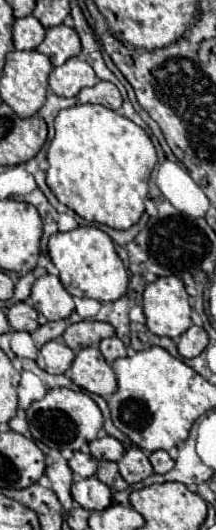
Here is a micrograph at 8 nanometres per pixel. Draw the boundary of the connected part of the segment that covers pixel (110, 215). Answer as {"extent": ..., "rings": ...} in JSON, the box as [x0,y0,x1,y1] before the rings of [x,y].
{"extent":[46,104,156,230],"rings":[[[76,104],[72,108],[66,108],[66,110],[60,110],[60,114],[56,116],[56,136],[52,138],[50,142],[50,148],[48,148],[48,164],[50,168],[46,170],[46,184],[48,188],[52,190],[52,194],[64,204],[68,206],[70,210],[74,210],[80,218],[88,220],[88,222],[98,222],[98,224],[106,224],[114,230],[128,230],[132,224],[136,224],[140,220],[140,216],[144,214],[144,200],[148,198],[148,180],[150,180],[150,174],[152,174],[152,168],[156,166],[156,150],[154,150],[154,144],[150,140],[150,136],[138,126],[134,124],[132,120],[116,114],[114,110],[106,108],[106,106],[96,106],[96,104]]]}

